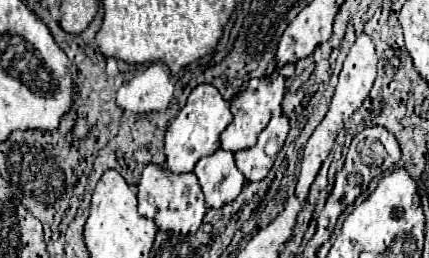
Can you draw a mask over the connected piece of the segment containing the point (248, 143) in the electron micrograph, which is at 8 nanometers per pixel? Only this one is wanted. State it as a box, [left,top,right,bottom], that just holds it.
[219,75,285,153]

